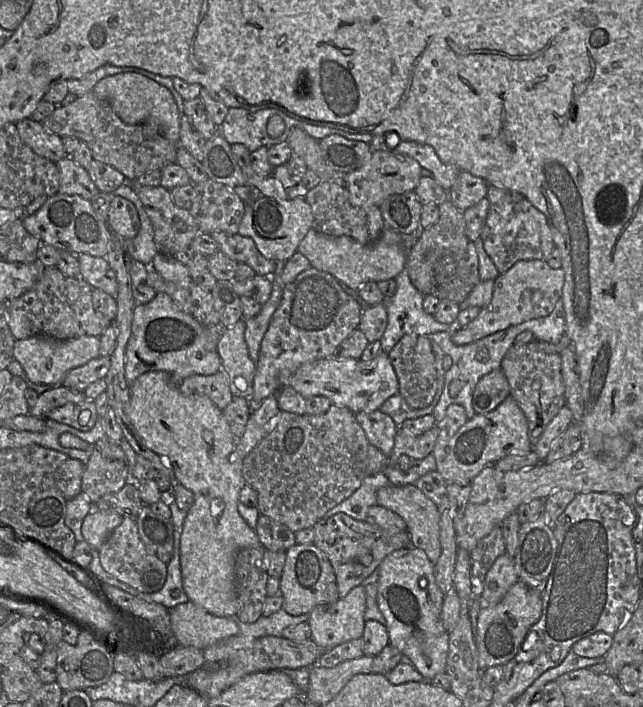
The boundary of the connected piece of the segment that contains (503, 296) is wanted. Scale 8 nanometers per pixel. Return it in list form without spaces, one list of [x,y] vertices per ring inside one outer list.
[[[521,260],[494,280],[491,302],[479,315],[464,327],[454,327],[451,340],[455,345],[465,345],[485,336],[504,330],[533,318],[549,315],[562,298],[564,270],[554,269],[545,260]]]

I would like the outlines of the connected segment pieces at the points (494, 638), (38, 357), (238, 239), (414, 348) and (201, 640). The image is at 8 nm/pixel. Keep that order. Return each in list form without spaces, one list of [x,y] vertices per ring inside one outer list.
[[[518,580],[502,600],[493,607],[483,607],[477,620],[475,642],[478,649],[478,664],[481,670],[495,665],[505,665],[519,651],[531,627],[542,613],[542,594]]]
[[[36,335],[14,343],[13,357],[23,367],[28,378],[35,384],[62,386],[65,375],[73,368],[80,367],[92,359],[98,358],[100,338],[80,336],[59,340],[46,335]]]
[[[214,231],[210,235],[217,242],[219,251],[249,265],[257,275],[271,277],[275,272],[276,261],[265,258],[250,237],[224,231]]]
[[[406,334],[394,345],[388,356],[398,379],[398,394],[413,409],[427,407],[437,391],[437,371],[430,338],[417,334]]]
[[[187,601],[169,610],[170,628],[177,644],[200,650],[236,635],[236,617],[218,617]]]

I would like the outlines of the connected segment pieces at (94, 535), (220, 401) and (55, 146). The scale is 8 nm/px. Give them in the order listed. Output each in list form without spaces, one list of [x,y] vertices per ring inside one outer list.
[[[94,509],[84,518],[82,523],[82,535],[93,549],[99,549],[112,531],[123,521],[123,517],[117,513]]]
[[[222,370],[212,375],[189,376],[179,383],[179,389],[187,395],[207,396],[220,410],[226,408],[234,398],[228,378]]]
[[[31,117],[20,120],[16,128],[21,140],[37,155],[56,163],[68,156],[60,136],[47,131],[42,122],[36,122]]]

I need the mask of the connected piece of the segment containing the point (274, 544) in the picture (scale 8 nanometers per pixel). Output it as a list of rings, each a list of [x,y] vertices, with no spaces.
[[[262,514],[258,517],[254,531],[266,550],[287,551],[296,544],[295,533],[292,530]]]

